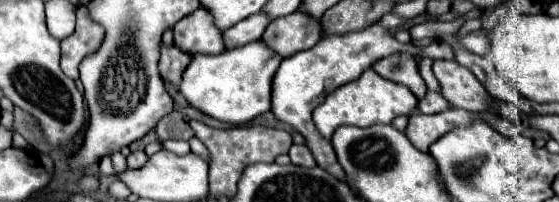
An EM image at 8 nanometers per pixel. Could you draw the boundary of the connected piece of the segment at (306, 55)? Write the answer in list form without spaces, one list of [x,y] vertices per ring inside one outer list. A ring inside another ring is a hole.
[[[375,22],[375,24],[355,30],[355,32],[333,34],[333,36],[321,38],[311,50],[303,50],[303,52],[297,52],[297,54],[285,58],[275,74],[273,108],[271,108],[275,118],[279,122],[293,126],[297,132],[301,132],[317,160],[317,166],[325,168],[329,174],[333,174],[339,180],[345,180],[345,172],[335,158],[331,142],[325,140],[323,136],[319,136],[319,132],[311,120],[311,112],[325,100],[327,92],[333,92],[335,88],[359,78],[363,70],[371,68],[371,64],[375,64],[377,60],[387,58],[395,52],[409,52],[414,57],[427,54],[431,58],[453,58],[453,48],[443,41],[434,40],[425,48],[419,48],[414,44],[401,44],[395,40],[391,30],[387,30],[381,22]]]

